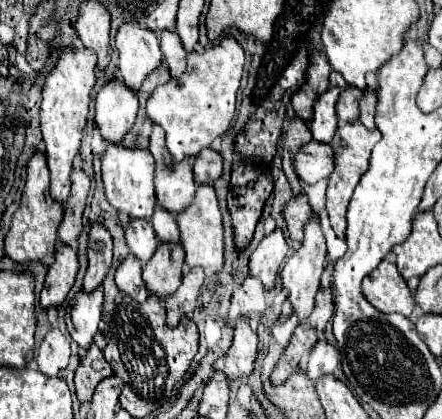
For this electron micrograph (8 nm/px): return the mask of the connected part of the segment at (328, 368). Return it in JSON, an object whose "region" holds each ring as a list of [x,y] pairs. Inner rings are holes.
{"region":[[[321,338],[309,358],[307,358],[307,374],[315,382],[317,378],[325,374],[333,374],[333,370],[339,366],[339,350],[335,344],[329,344],[325,338]]]}

